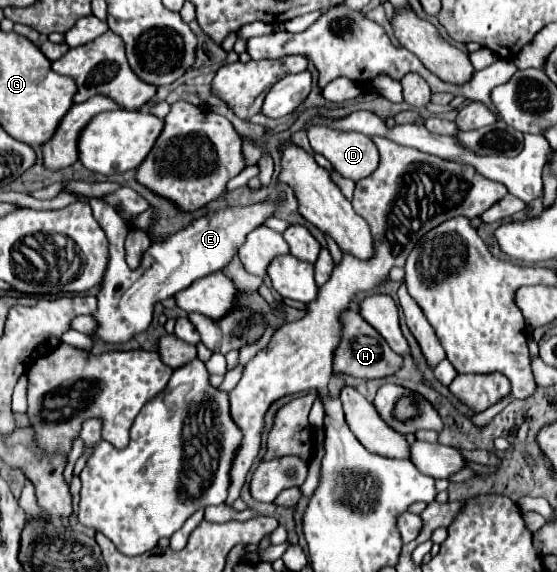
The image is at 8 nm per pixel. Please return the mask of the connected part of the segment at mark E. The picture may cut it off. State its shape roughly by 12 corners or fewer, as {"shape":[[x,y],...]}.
{"shape":[[91,197],[109,239],[97,341],[127,343],[155,303],[229,265],[269,201],[209,209],[125,263],[127,229]]}

